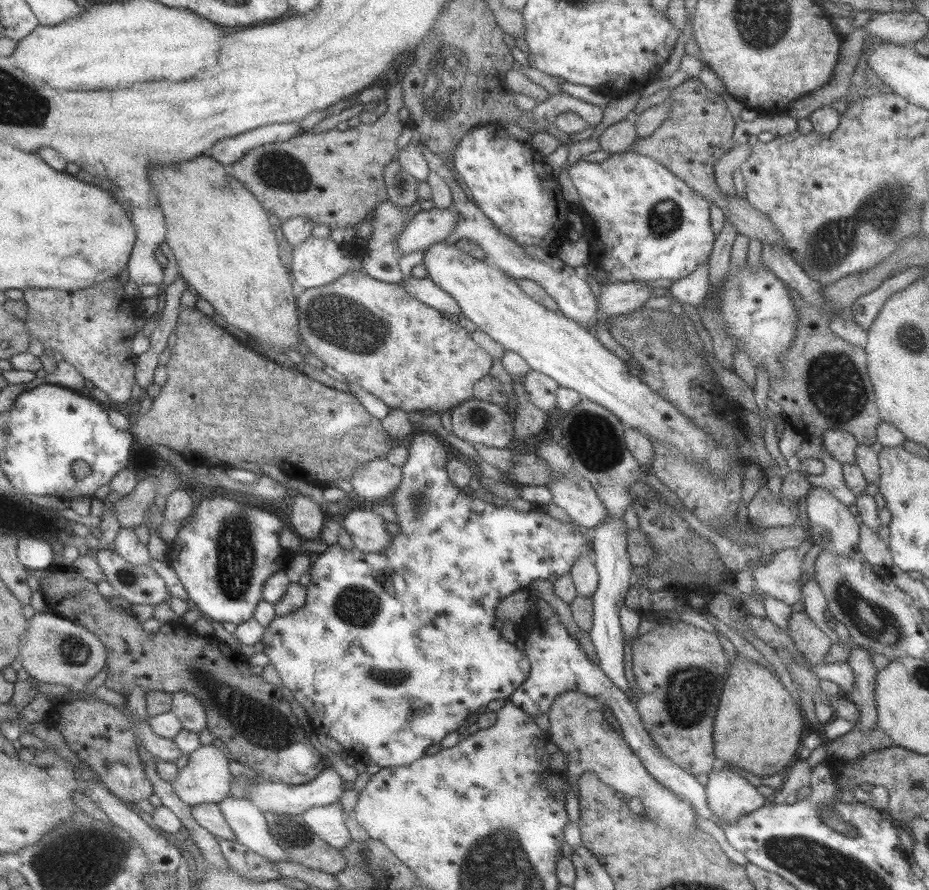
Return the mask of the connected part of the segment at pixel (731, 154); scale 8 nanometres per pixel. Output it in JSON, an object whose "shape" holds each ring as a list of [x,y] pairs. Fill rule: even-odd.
{"shape":[[[741,143],[727,150],[715,164],[713,164],[713,178],[721,193],[731,199],[736,196],[735,187],[731,182],[731,174],[740,168],[741,163],[751,154],[751,145]]]}

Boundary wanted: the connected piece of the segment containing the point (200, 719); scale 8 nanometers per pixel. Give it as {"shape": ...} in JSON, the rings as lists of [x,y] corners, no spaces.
{"shape":[[[187,692],[172,694],[170,712],[180,721],[181,728],[199,732],[206,728],[206,715],[200,702]]]}

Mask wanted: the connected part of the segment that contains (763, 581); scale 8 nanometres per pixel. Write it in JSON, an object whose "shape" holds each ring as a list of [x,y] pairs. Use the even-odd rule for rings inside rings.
{"shape":[[[803,541],[797,548],[791,550],[783,549],[773,553],[770,561],[766,564],[760,564],[753,569],[753,582],[754,588],[757,588],[761,594],[765,594],[767,597],[773,597],[789,606],[799,601],[801,596],[801,577],[802,562],[801,559],[805,556],[805,552],[811,548],[812,541]]]}

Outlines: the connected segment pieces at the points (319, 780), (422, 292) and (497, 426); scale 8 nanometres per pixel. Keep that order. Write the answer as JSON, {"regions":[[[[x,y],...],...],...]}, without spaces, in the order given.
{"regions":[[[[324,767],[317,776],[305,784],[288,785],[281,781],[271,782],[261,780],[255,785],[247,787],[245,800],[255,804],[261,813],[271,812],[271,814],[302,815],[309,808],[327,806],[331,803],[339,802],[341,795],[345,792],[342,786],[343,779],[331,767]]],[[[402,278],[399,282],[401,287],[413,298],[423,304],[438,310],[440,313],[449,316],[451,314],[459,315],[459,305],[449,293],[441,290],[429,278]]],[[[467,399],[449,410],[451,432],[470,445],[484,444],[493,448],[507,448],[514,439],[513,415],[508,409],[484,400]]]]}

